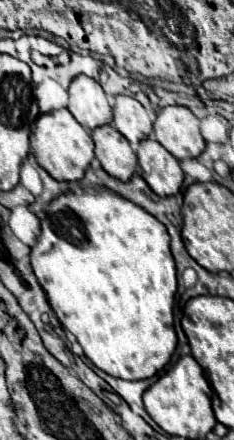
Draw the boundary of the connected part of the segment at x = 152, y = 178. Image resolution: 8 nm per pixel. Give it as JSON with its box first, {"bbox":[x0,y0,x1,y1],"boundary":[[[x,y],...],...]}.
{"bbox":[137,140,185,198],"boundary":[[[143,140],[139,144],[137,158],[141,166],[141,178],[157,196],[167,198],[181,192],[185,174],[179,166],[179,160],[171,156],[157,140]]]}

